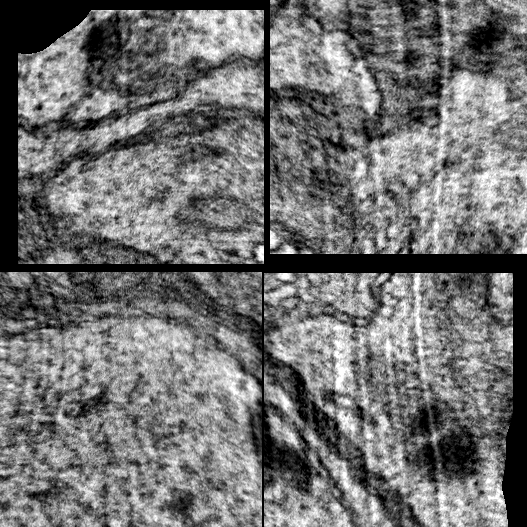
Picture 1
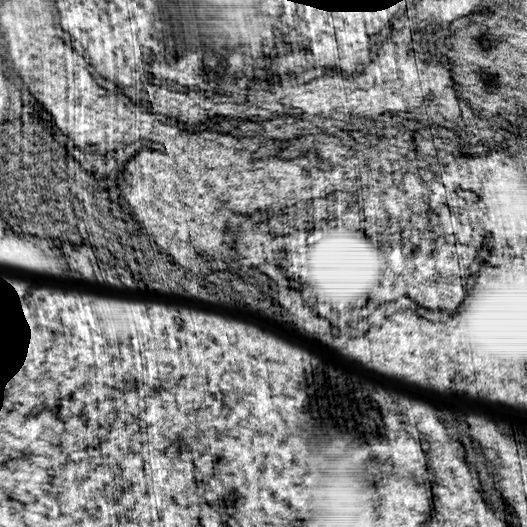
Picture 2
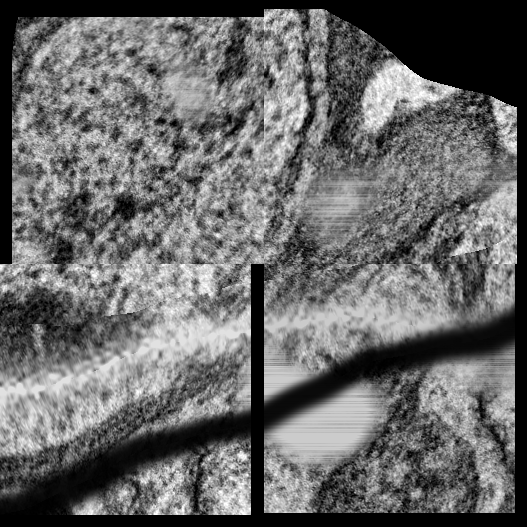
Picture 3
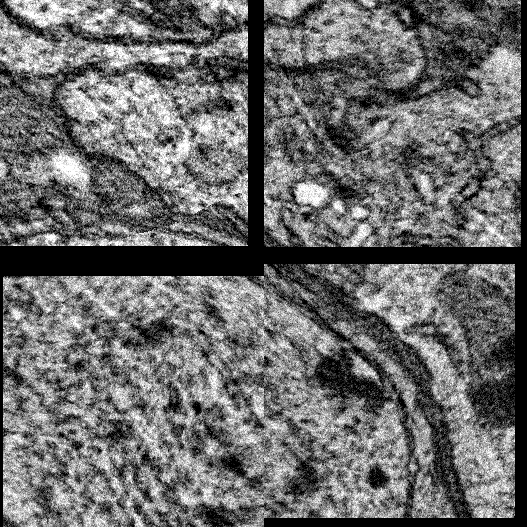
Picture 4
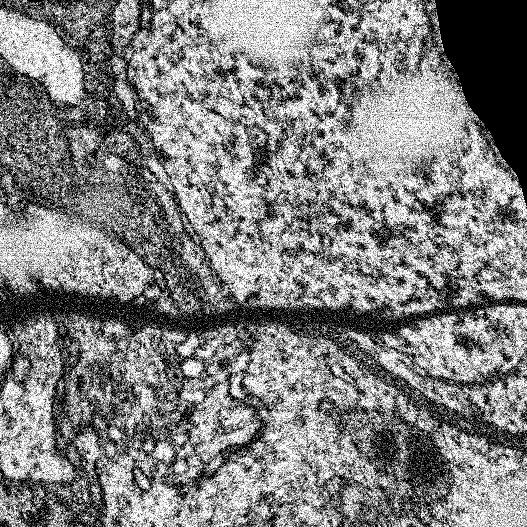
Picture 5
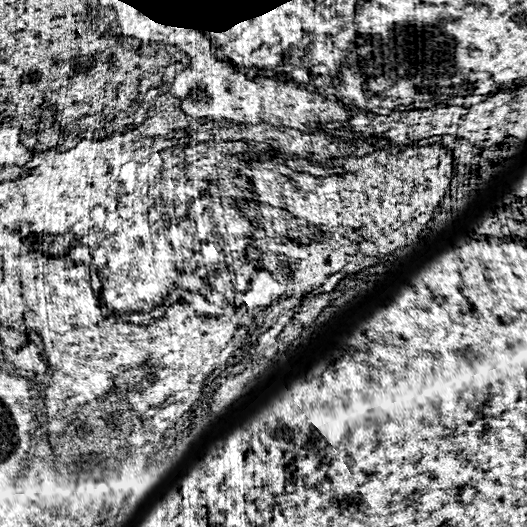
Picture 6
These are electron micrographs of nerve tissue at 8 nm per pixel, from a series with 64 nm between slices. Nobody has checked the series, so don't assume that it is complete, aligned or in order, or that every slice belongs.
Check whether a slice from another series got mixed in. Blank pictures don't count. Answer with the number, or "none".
none

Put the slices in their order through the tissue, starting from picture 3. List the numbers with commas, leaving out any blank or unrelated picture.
3, 6, 2, 5, 1, 4

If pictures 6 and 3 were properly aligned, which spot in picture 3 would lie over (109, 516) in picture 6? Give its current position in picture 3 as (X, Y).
(28, 477)

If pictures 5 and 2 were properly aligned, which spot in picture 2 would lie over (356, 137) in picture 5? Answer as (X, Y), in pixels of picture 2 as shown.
(143, 492)

